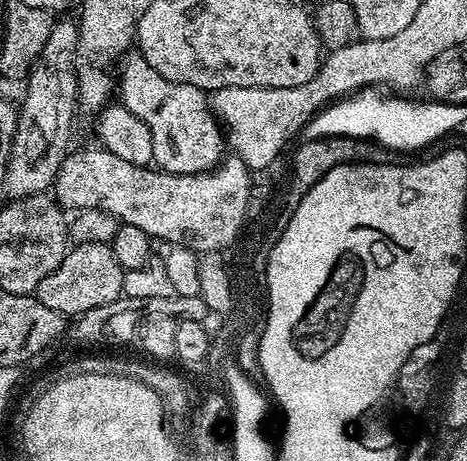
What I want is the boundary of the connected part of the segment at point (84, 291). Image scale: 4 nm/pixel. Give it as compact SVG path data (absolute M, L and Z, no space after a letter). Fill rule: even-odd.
M110 243L76 244L68 251L62 263L40 281L35 297L55 312L78 316L120 298L124 279L125 269L119 260L115 260L115 252Z

